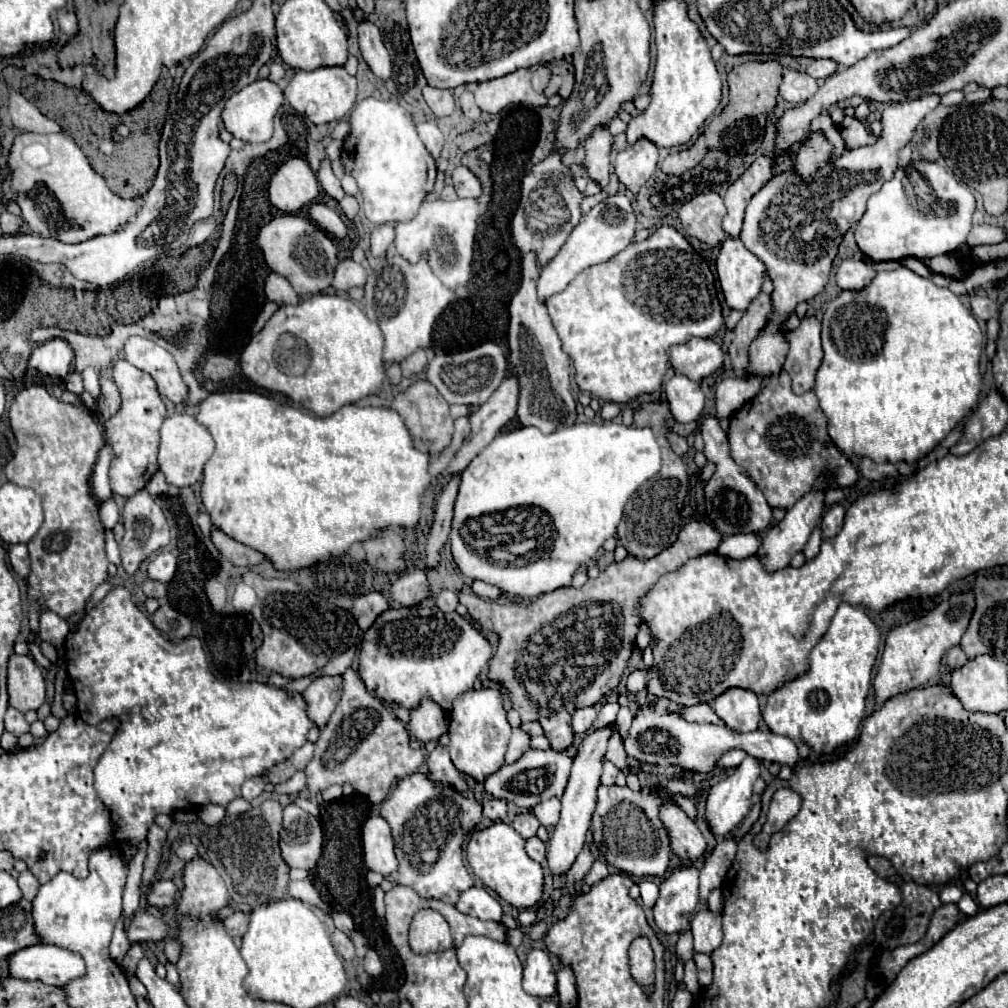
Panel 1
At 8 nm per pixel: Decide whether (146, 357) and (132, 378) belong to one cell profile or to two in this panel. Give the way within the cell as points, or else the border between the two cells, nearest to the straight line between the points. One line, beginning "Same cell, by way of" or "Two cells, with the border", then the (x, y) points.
Two cells, with the border (124, 360), (128, 361), (130, 365), (134, 365), (134, 367), (149, 373), (154, 378), (158, 391), (167, 401)

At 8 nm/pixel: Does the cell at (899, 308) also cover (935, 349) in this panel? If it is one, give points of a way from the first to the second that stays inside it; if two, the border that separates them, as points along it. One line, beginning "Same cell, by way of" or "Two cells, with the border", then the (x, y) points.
Same cell, by way of (935, 331)

